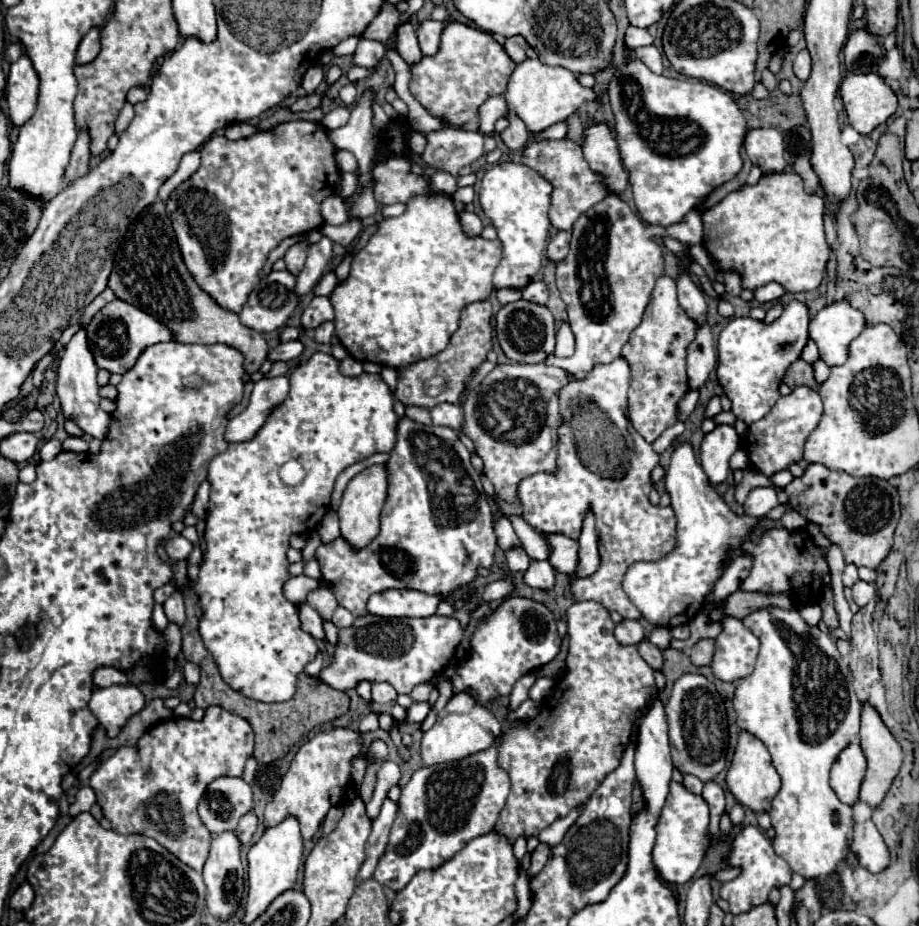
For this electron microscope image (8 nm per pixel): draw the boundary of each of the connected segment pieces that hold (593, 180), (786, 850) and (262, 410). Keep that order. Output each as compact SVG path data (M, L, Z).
M561 139L561 141L533 141L523 151L523 163L531 169L535 169L543 179L547 179L553 185L551 191L551 207L549 207L549 219L555 229L571 229L573 223L583 215L589 207L599 203L607 191L601 185L601 177L593 173L583 159L581 145Z
M759 609L745 617L743 623L755 631L761 641L761 649L755 671L749 677L737 681L733 705L737 711L737 725L765 743L773 757L773 765L781 775L783 785L769 811L775 829L773 849L789 863L791 871L797 871L805 879L831 873L839 863L853 857L849 851L849 839L853 833L853 807L839 801L829 785L829 769L835 757L859 735L861 705L853 689L851 671L839 655L835 641L817 627L809 627L795 609Z
M285 375L283 377L265 377L265 379L257 381L245 411L241 411L237 417L233 417L229 421L225 439L229 443L251 439L261 429L261 425L265 423L269 413L285 401L287 393L289 393L289 379Z

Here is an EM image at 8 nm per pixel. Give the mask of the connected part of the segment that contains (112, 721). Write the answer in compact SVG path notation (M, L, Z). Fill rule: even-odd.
M113 685L95 689L89 701L91 713L97 717L109 739L115 739L129 717L145 707L145 697L135 685Z

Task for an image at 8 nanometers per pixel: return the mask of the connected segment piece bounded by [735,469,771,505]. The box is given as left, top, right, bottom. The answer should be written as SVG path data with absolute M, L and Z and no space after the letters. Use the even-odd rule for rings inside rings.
M745 469L745 473L743 473L743 481L737 485L737 489L735 489L735 499L737 499L737 503L739 505L743 505L743 501L745 501L745 497L747 497L747 493L753 489L753 487L767 487L771 486L771 481L765 477L765 475L761 475L761 473L757 473L757 471L753 471L753 469Z

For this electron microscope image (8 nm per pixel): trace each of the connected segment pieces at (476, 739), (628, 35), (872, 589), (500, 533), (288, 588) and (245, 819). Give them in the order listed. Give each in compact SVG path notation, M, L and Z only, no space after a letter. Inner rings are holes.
M471 691L453 693L445 709L437 715L435 725L423 733L423 739L421 739L423 761L425 765L437 765L437 763L465 759L469 755L475 755L491 747L499 739L501 731L503 731L503 721L499 721L489 707L479 703L475 693Z
M629 25L627 31L625 31L625 45L627 45L629 49L639 49L639 47L645 47L645 45L653 45L653 41L655 41L655 39L649 35L647 29Z
M857 581L851 589L853 589L853 601L855 601L859 607L867 605L871 599L877 597L877 587L875 587L875 583Z
M501 515L501 517L497 519L497 523L495 523L495 534L497 538L497 545L499 545L501 549L509 551L509 549L521 547L521 541L519 541L517 533L513 531L513 525L511 525L509 517ZM513 545L515 545L515 547L513 547Z
M297 575L297 577L291 577L287 583L285 583L285 597L295 603L295 605L301 605L307 601L307 595L309 591L317 589L319 587L319 581L317 579L311 579L307 575Z
M249 813L249 815L241 817L241 821L239 821L237 829L235 829L235 835L241 841L241 845L245 845L245 843L251 841L255 831L257 831L257 817L253 813Z

